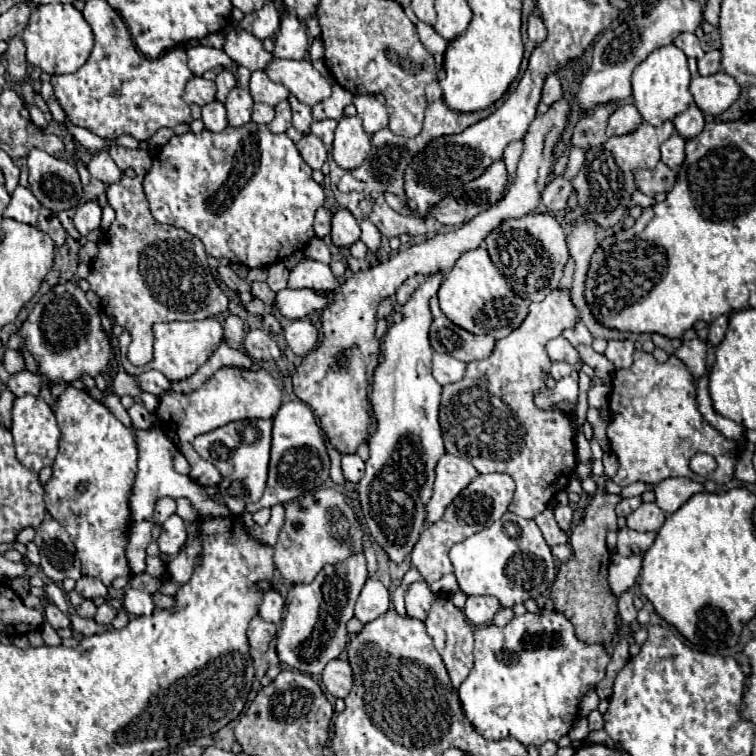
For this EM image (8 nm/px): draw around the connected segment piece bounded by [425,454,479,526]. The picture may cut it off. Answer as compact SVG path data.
M443 454L435 468L435 486L433 486L433 496L427 504L425 526L439 520L443 516L447 504L451 504L451 500L463 488L467 488L467 484L475 476L479 476L479 472L475 470L475 466L469 460L463 460L453 454Z

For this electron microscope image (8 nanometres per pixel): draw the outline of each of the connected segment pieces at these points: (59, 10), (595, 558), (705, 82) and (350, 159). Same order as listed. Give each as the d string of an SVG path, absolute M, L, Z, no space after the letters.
M41 4L31 14L31 20L23 32L23 44L27 48L29 64L51 76L69 74L77 72L87 62L93 50L93 30L73 4Z
M595 494L593 500L589 502L585 516L581 520L581 524L571 530L569 534L569 544L573 550L573 556L565 562L565 568L559 568L555 582L551 584L551 600L553 606L559 614L567 616L571 620L571 624L575 626L575 634L583 644L601 644L601 646L609 646L613 642L613 638L617 636L617 598L609 594L607 588L607 566L609 566L609 550L605 546L605 534L611 528L617 528L617 514L615 514L615 506L623 500L621 494Z
M717 72L715 76L695 76L691 78L689 90L697 108L711 116L723 114L741 92L739 84L725 72Z
M343 116L337 124L335 130L335 140L333 140L333 160L345 168L353 170L359 164L363 164L367 152L369 152L369 136L363 130L361 118L355 116Z

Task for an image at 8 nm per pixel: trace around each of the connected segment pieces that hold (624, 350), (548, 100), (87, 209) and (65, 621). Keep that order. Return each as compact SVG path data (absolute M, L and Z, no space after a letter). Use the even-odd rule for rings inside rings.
M625 340L625 342L609 342L607 344L607 350L605 350L605 356L607 360L619 368L619 370L629 370L631 364L633 364L633 342Z
M555 74L547 76L545 86L543 86L543 98L541 98L541 100L543 100L547 106L551 106L551 104L555 104L557 100L561 100L561 96L563 96L563 88L561 88L559 78L557 78Z
M85 202L75 212L75 226L77 226L77 230L82 236L87 236L92 230L99 228L100 222L101 206L97 202ZM79 224L83 224L83 228Z
M49 604L49 606L45 608L45 620L47 620L55 630L59 630L59 628L69 628L69 626L71 626L69 618L67 618L55 604Z

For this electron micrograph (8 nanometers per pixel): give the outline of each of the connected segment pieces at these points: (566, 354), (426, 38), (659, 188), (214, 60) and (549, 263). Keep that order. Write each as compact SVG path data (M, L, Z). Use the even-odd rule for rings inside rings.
M555 338L547 342L547 356L551 362L567 362L571 366L577 366L577 350L565 340L565 338Z
M419 22L419 24L417 24L417 32L419 32L421 42L427 46L427 50L429 50L431 54L443 54L443 52L445 52L447 40L445 40L443 36L439 36L433 26Z
M659 162L653 170L635 172L635 182L639 184L639 190L643 194L655 196L659 192L669 192L675 184L675 172L667 168L663 162Z
M193 46L187 50L187 58L189 58L189 68L193 70L195 76L201 76L207 70L213 70L215 66L223 66L229 68L231 66L231 58L217 48L211 46Z
M531 212L521 218L503 220L487 238L487 250L495 266L499 266L505 274L505 280L509 282L513 292L519 292L525 300L539 302L547 296L547 292L555 290L563 268L569 260L567 244L565 244L565 232L561 224L551 216L543 212Z

